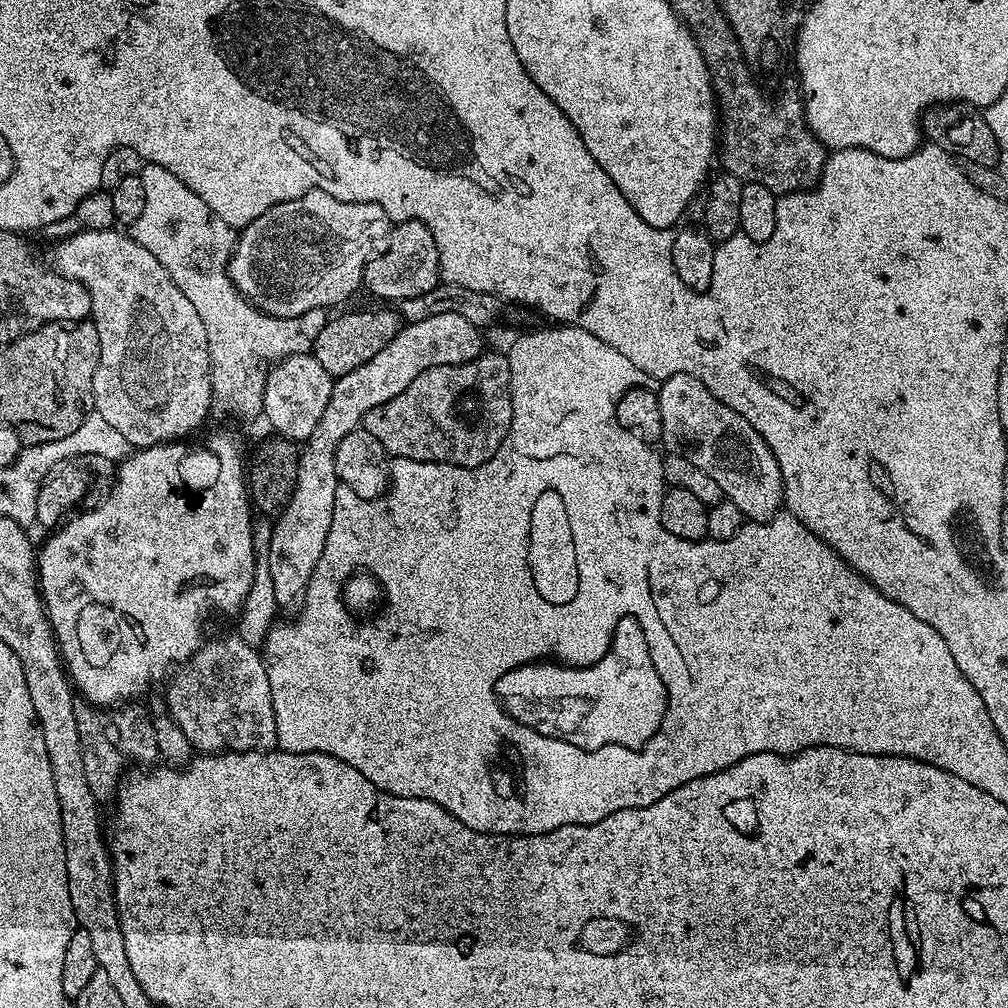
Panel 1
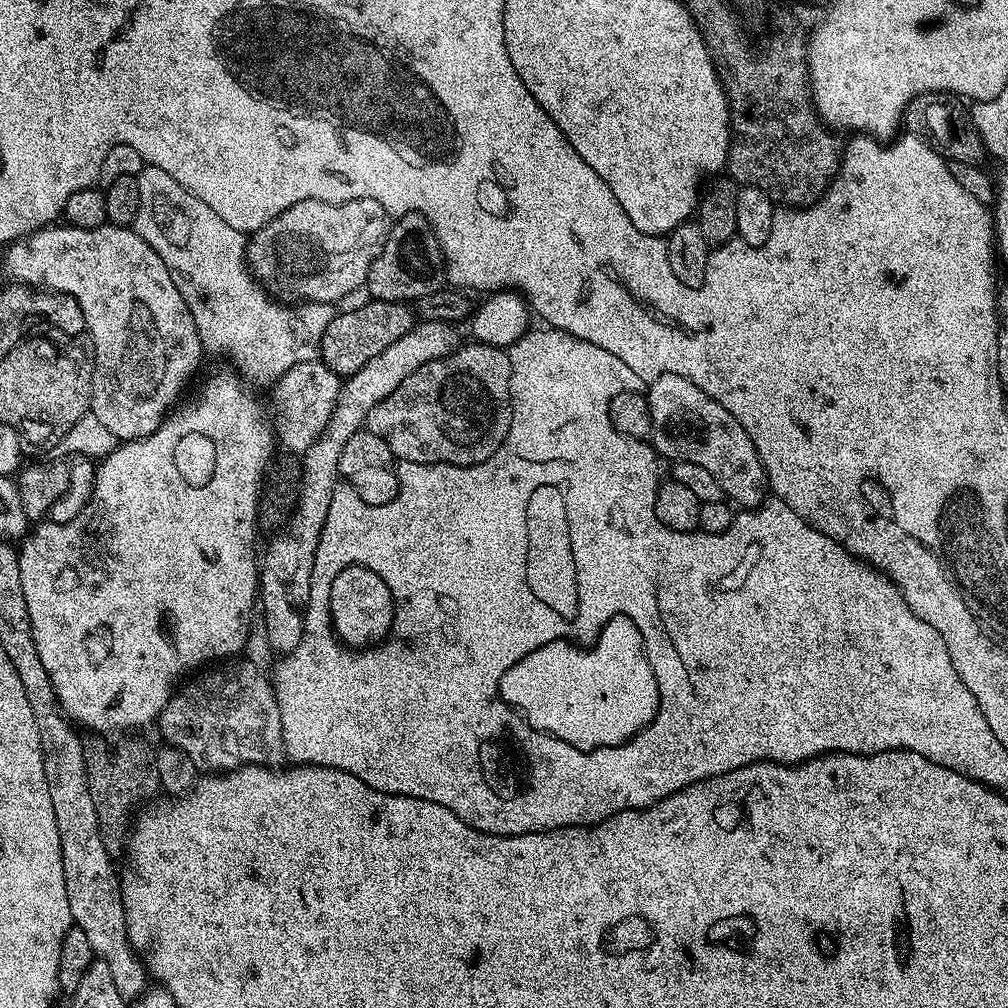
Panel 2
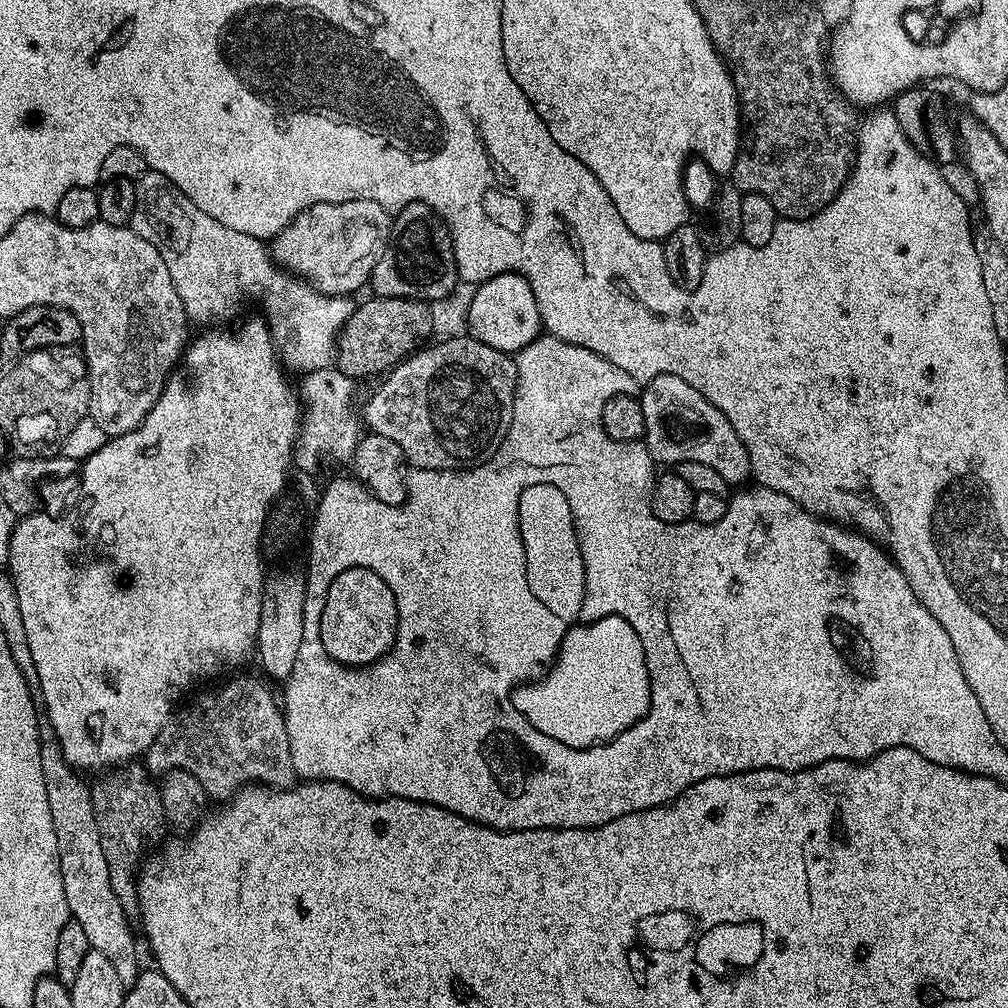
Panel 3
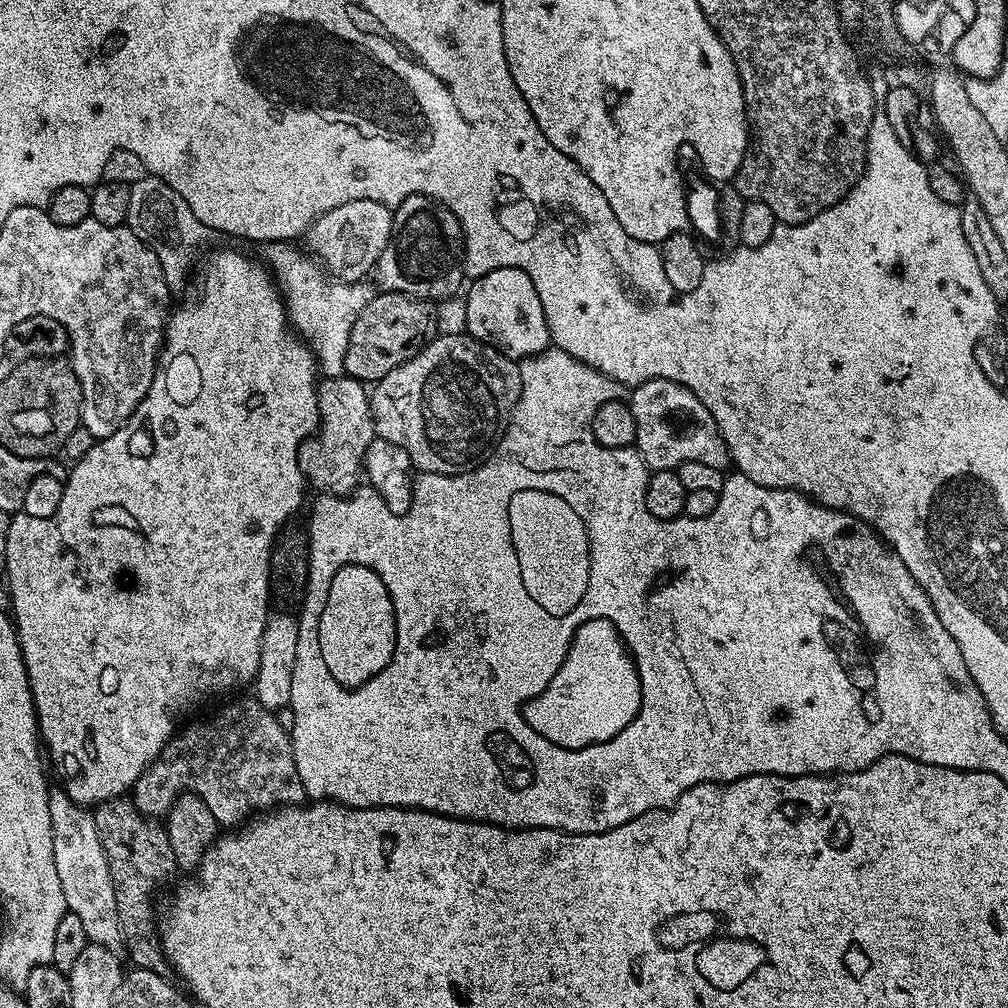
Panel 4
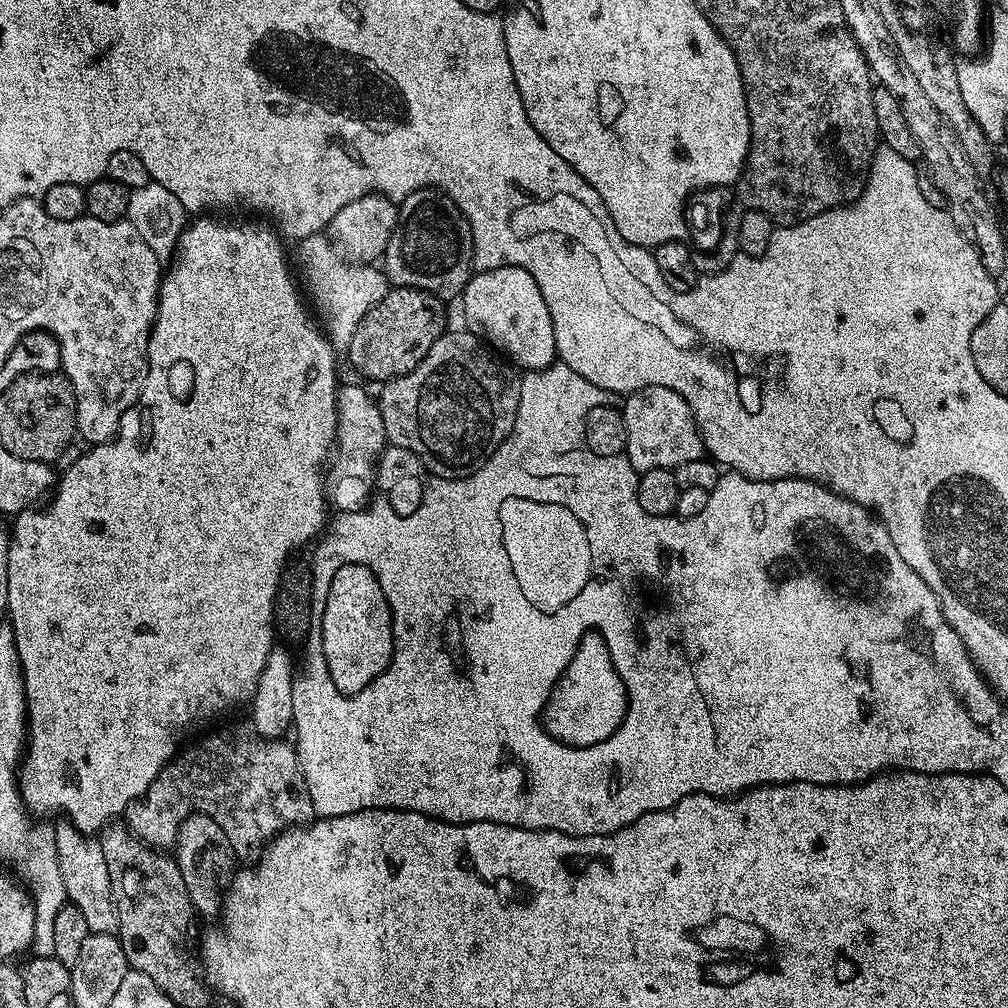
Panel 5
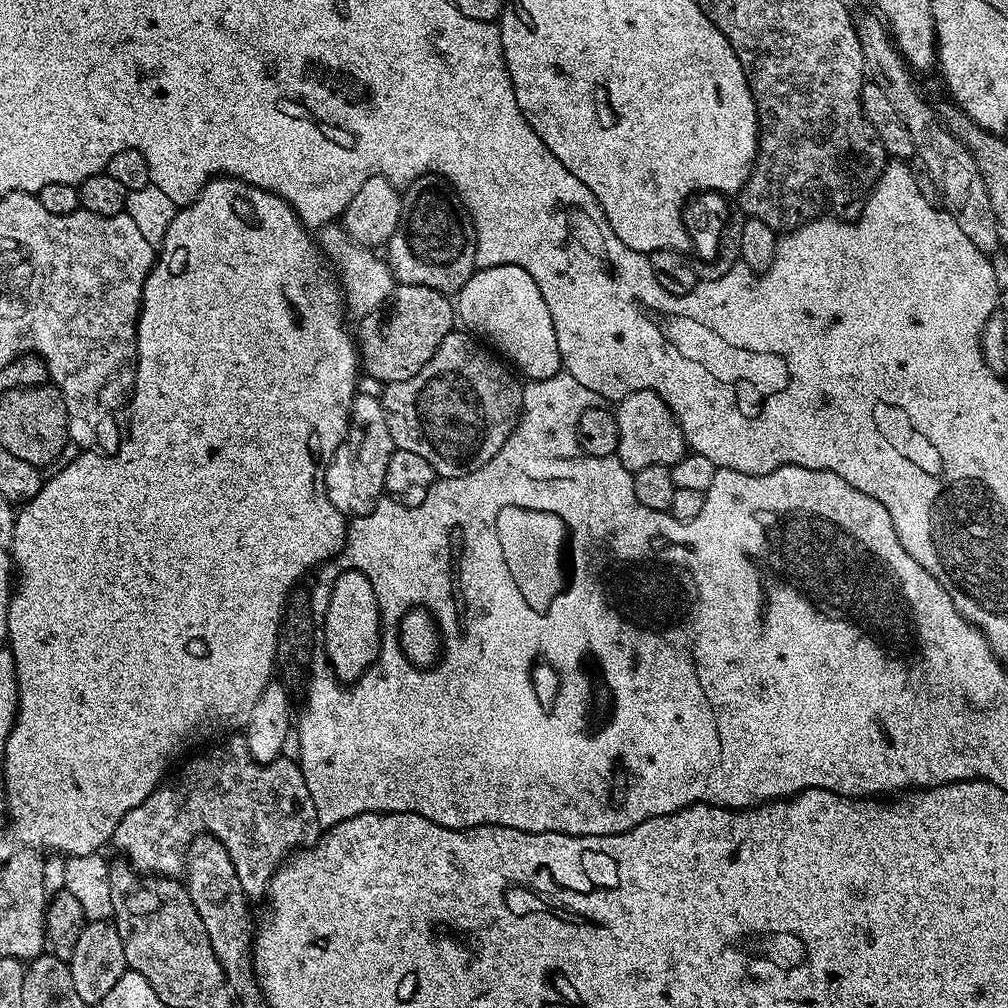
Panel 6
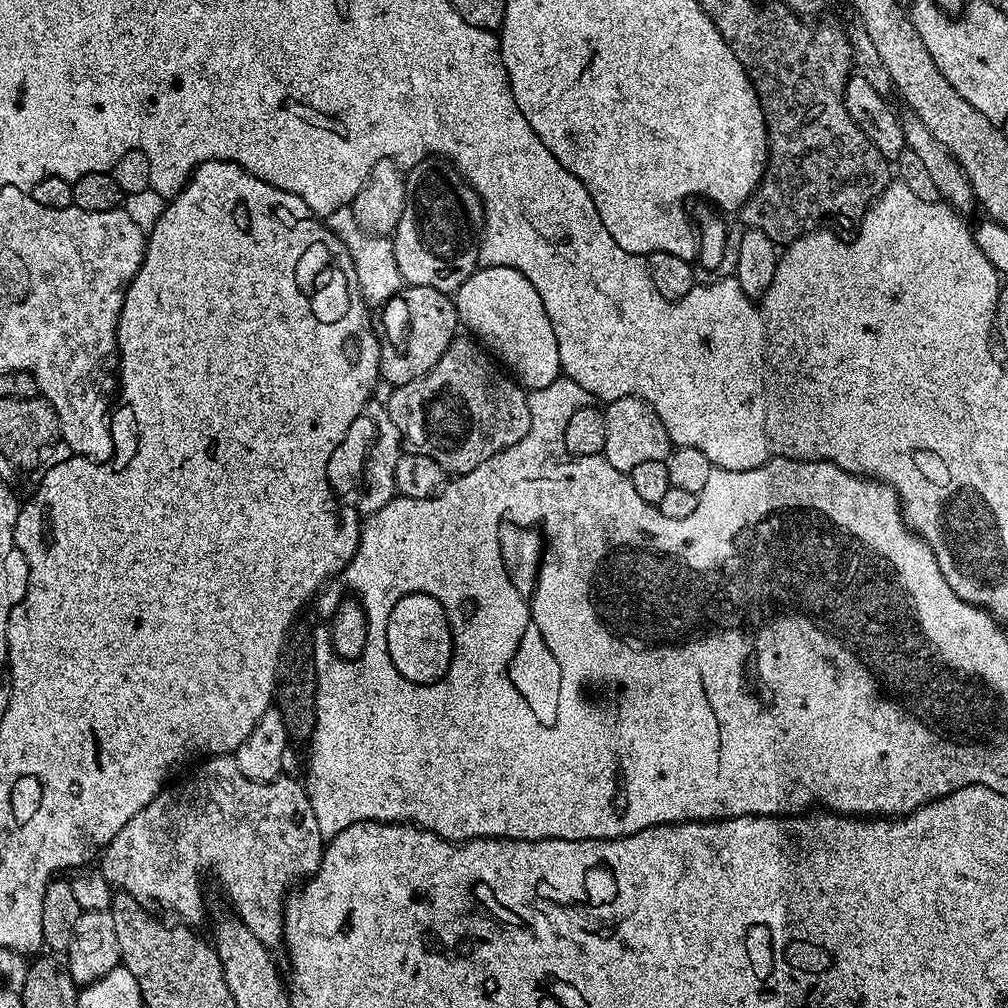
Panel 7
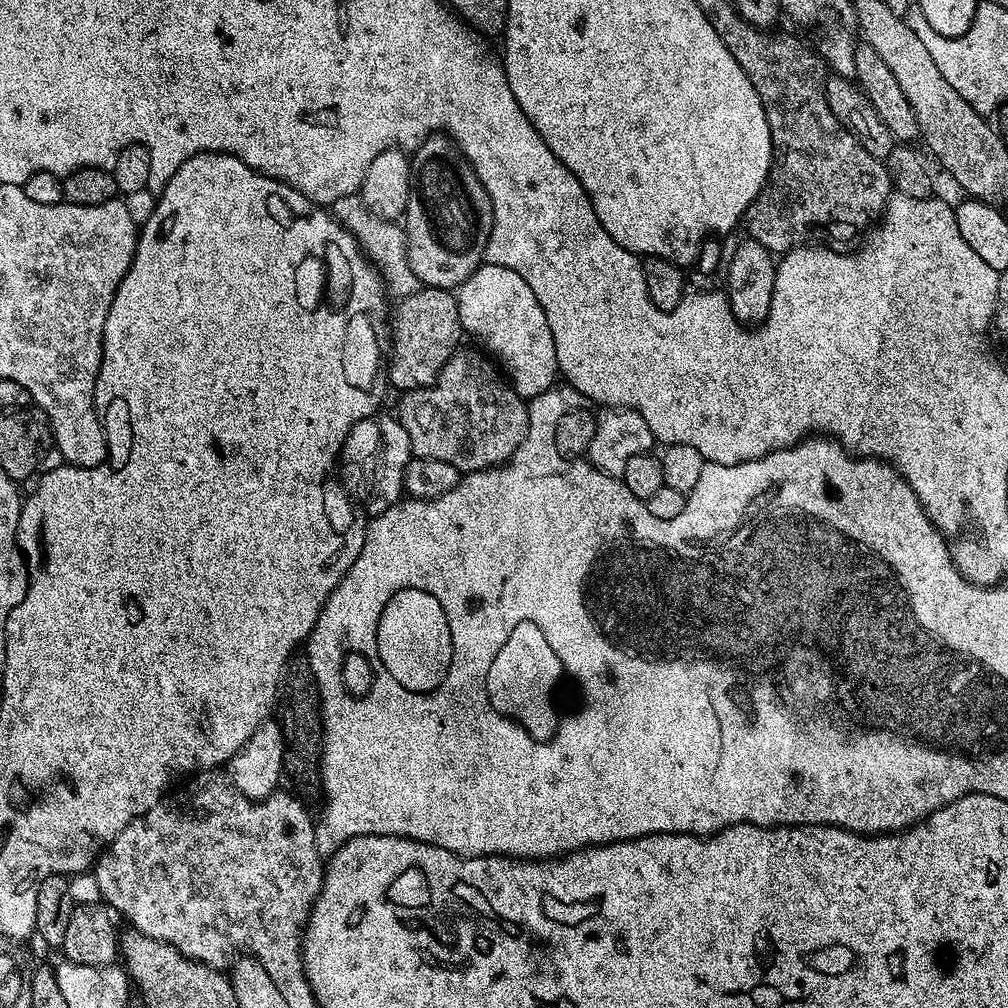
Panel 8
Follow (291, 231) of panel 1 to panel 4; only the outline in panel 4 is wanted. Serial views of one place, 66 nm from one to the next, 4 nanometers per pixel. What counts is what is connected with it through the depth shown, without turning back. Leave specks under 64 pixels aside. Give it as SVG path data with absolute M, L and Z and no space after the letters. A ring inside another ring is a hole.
M359 200L346 202L346 206L334 206L326 214L322 214L306 233L306 248L315 256L331 275L349 282L360 282L364 275L371 273L376 267L382 250L390 242L392 233L393 209L385 204Z

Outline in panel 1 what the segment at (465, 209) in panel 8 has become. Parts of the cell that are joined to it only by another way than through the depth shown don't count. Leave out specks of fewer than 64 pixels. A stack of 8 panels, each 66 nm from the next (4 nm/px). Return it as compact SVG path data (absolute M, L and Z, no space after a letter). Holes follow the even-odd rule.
M417 220L399 221L392 229L392 236L383 254L364 265L363 287L368 287L380 302L401 302L415 298L428 290L434 290L439 283L440 259L434 234L430 234L428 227Z

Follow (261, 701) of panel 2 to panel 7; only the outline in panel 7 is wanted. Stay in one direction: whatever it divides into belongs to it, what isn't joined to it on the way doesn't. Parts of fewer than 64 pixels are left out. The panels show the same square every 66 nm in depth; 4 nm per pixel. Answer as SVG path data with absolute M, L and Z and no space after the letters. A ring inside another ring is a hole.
M232 754L209 756L203 762L197 763L195 768L196 772L190 773L185 780L178 781L173 788L171 786L161 788L159 794L151 802L142 806L142 810L138 810L138 814L134 814L134 818L130 818L130 822L126 822L126 826L122 826L122 830L118 830L118 834L109 842L99 857L98 870L107 878L113 889L133 896L146 909L165 908L166 911L176 915L173 917L179 918L188 926L196 926L196 923L204 916L204 872L213 872L220 879L225 894L232 899L232 904L236 907L234 912L238 919L252 931L254 938L258 938L258 942L265 944L269 950L275 949L275 944L277 947L284 939L284 901L293 891L294 886L315 874L322 862L326 847L326 838L318 830L318 818L314 818L314 806L310 806L307 787L301 781L299 784L298 781L291 780L287 774L281 774L265 784L254 782L250 778L246 778L242 774L242 770L238 770L238 762L235 755Z

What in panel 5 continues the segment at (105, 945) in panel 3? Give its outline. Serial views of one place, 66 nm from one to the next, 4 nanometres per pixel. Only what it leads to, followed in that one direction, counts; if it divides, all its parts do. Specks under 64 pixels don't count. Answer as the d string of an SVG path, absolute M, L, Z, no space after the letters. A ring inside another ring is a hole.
M60 822L55 825L56 849L58 850L58 870L62 870L62 883L66 885L68 900L86 918L89 932L115 933L116 907L110 890L110 873L106 870L106 858L102 858L99 839L79 832L73 824Z

